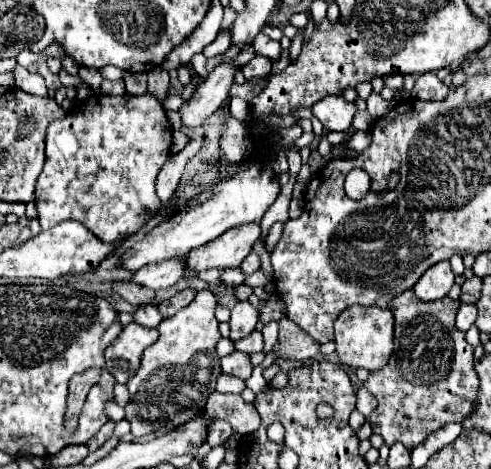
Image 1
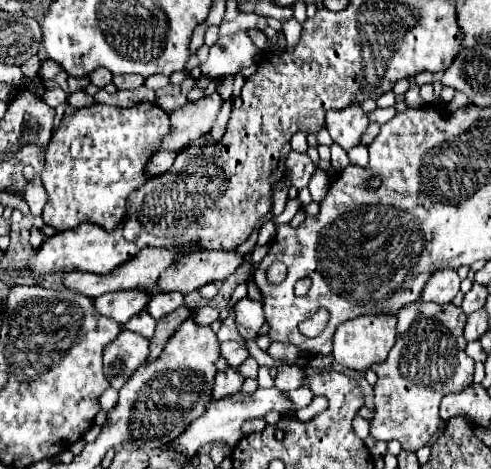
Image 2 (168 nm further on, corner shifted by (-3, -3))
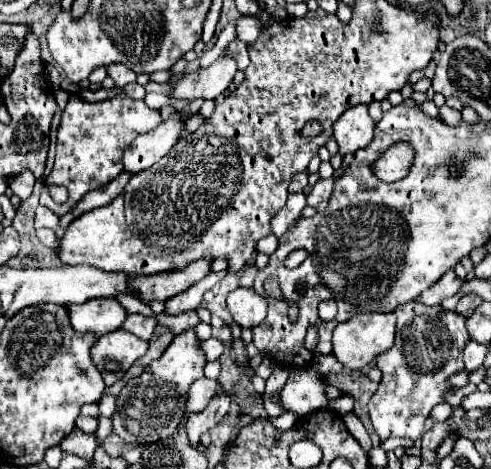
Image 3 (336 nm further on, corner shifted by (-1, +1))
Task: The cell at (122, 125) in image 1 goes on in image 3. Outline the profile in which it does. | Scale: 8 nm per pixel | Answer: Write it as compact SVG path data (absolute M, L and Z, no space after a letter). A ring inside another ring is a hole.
M72 93L58 129L54 169L46 177L46 185L64 185L68 189L68 199L64 205L58 205L50 199L46 191L44 197L40 195L40 203L52 209L56 215L68 213L88 191L104 187L114 177L118 177L122 173L122 153L128 149L128 145L138 135L156 129L160 123L160 111L150 109L144 101L136 101L126 95L116 95L106 101L88 103L82 101L78 93Z

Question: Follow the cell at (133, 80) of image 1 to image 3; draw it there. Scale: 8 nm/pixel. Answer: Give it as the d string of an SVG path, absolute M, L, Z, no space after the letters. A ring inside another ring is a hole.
M112 63L112 65L108 65L108 67L106 67L106 71L108 71L108 75L114 79L114 83L116 83L116 87L118 87L118 89L122 89L124 85L128 85L128 83L134 83L134 81L136 81L136 73L134 73L134 71L130 71L128 67L120 65L120 63Z

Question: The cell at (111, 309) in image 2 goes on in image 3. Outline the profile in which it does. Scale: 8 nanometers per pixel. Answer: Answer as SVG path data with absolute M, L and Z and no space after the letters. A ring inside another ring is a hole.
M88 299L80 305L68 305L68 317L76 333L106 335L120 329L126 319L126 309L114 299Z

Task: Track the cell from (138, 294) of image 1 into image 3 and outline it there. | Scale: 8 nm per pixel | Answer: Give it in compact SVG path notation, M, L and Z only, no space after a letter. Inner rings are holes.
M222 270L219 272L210 272L204 279L201 279L192 285L192 289L172 297L166 301L166 313L168 315L176 315L176 313L182 313L182 311L192 311L192 309L198 309L198 305L202 303L202 295L212 289L218 280L225 277L227 270Z

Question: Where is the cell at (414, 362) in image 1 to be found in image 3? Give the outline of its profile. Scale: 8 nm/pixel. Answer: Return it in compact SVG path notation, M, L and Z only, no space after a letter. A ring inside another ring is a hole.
M416 301L396 307L394 313L398 317L396 341L392 349L376 359L376 365L382 371L382 381L368 403L372 425L382 441L388 437L422 437L430 409L436 403L442 403L444 395L450 391L448 377L464 371L462 351L470 341L466 317L456 311L444 311L438 305L428 307Z

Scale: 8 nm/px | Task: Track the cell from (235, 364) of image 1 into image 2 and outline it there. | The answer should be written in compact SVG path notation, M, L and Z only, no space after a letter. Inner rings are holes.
M226 367L224 371L220 371L216 375L212 397L222 399L222 397L228 397L228 395L234 395L234 393L240 391L242 383L244 383L244 375L240 373L240 369L238 367Z

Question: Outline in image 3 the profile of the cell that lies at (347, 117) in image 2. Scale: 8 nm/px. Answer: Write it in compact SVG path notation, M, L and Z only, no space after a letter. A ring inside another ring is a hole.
M356 105L334 123L334 139L340 145L340 153L356 153L372 141L374 121L368 115L366 105Z

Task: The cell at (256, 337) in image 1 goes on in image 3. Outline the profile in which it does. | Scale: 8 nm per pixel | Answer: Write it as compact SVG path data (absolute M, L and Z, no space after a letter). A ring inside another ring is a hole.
M206 339L202 341L202 351L206 355L206 361L216 361L224 351L224 343L218 339Z

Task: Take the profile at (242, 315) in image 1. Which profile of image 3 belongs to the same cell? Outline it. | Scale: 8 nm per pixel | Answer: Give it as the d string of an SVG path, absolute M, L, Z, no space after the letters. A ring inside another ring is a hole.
M238 287L226 297L226 303L234 321L242 327L256 327L260 325L260 321L266 319L268 303L254 289Z

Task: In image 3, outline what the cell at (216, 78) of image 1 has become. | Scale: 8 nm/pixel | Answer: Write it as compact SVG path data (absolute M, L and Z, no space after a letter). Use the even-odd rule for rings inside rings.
M172 117L156 127L156 131L144 133L132 141L128 151L124 151L122 163L124 171L134 175L138 171L144 171L158 163L160 157L164 157L174 143L180 139L180 133L184 131L184 119Z

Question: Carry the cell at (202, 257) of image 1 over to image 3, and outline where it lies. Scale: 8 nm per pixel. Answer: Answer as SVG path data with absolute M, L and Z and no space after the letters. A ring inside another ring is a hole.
M198 259L182 271L178 269L160 275L138 275L128 281L128 289L134 291L138 299L146 305L152 301L168 301L170 297L186 291L202 277L206 277L210 271L210 263L210 259Z

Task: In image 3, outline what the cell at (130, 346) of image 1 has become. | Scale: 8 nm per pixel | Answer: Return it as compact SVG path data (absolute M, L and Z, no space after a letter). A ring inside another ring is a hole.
M118 329L114 333L102 335L94 343L90 357L92 357L92 363L96 365L96 369L102 373L104 383L112 385L124 377L124 373L130 369L130 365L138 357L142 357L146 353L146 349L148 349L146 341L138 339L136 335L132 335L124 329Z

